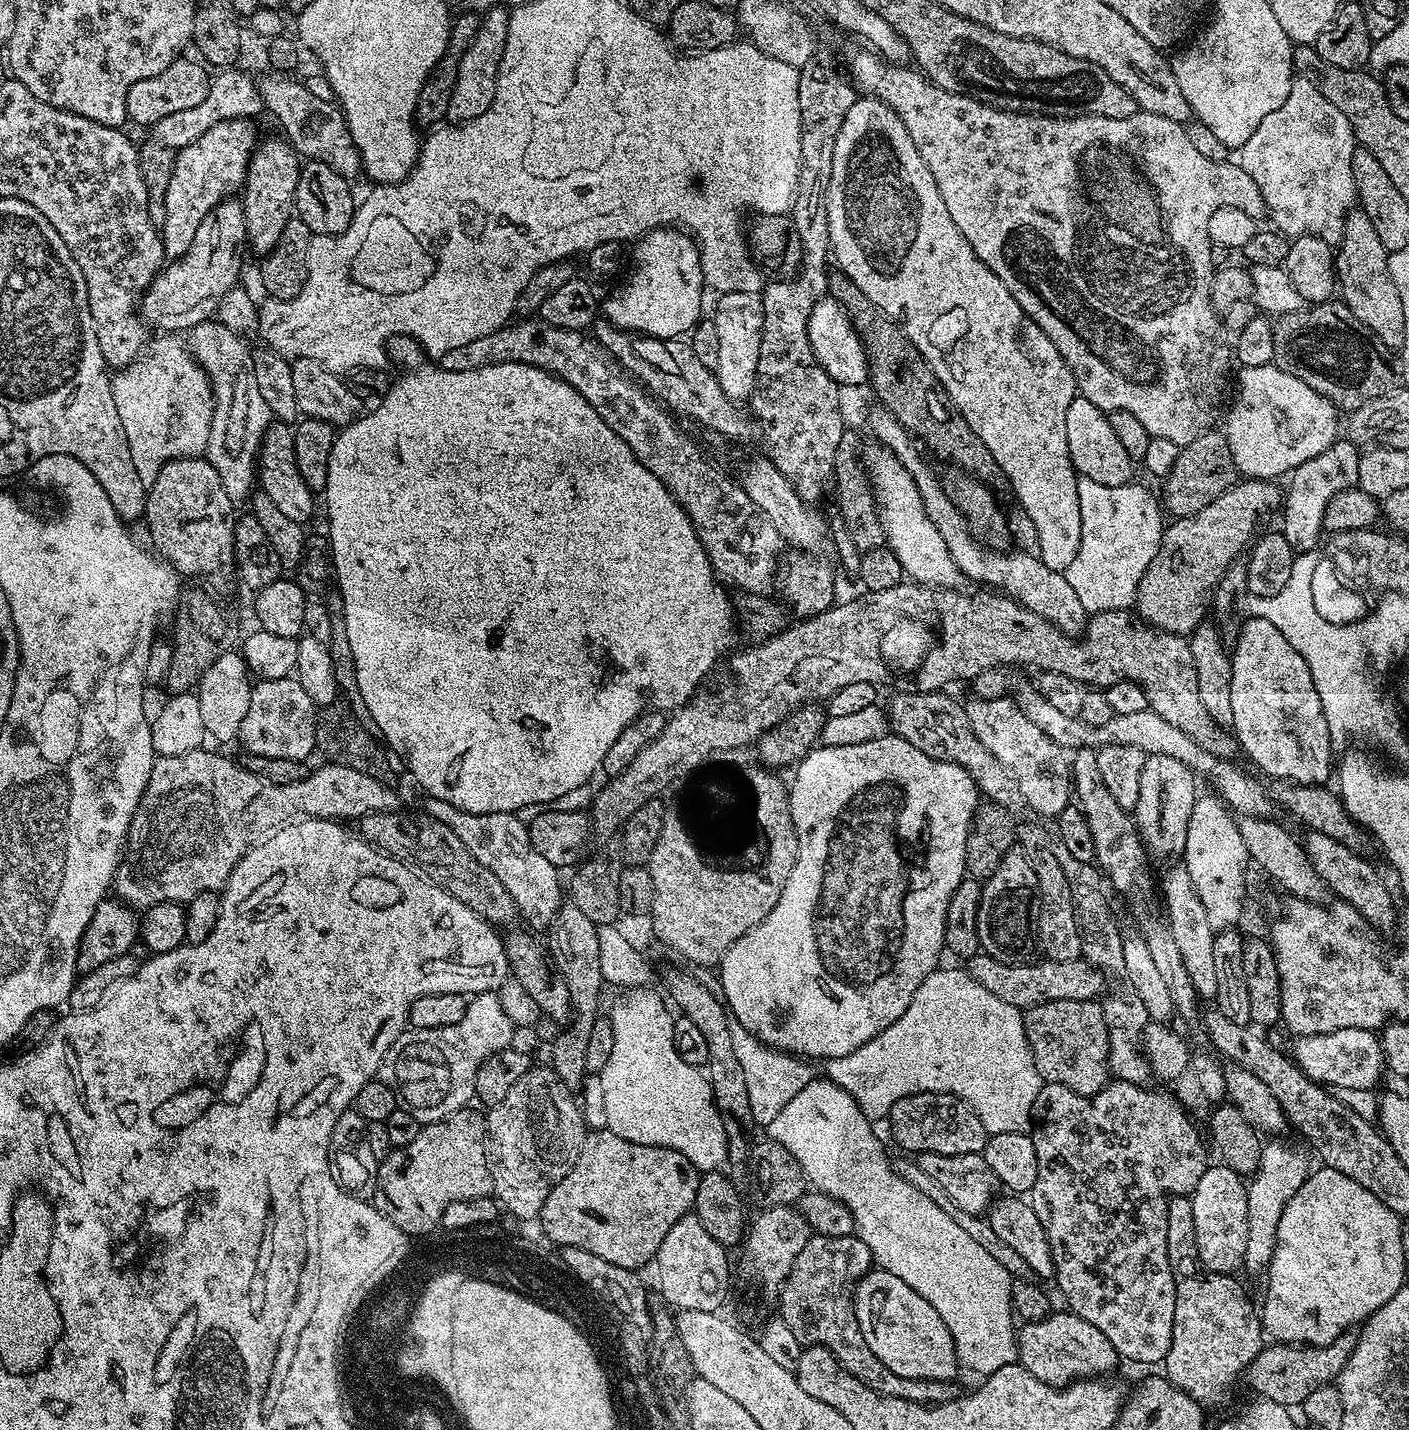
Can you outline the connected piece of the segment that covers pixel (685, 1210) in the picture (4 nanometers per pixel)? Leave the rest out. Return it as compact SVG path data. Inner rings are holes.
M607 1130L589 1131L574 1166L550 1190L538 1217L539 1224L547 1226L556 1240L584 1245L608 1260L615 1260L620 1267L640 1270L643 1264L655 1261L658 1246L670 1234L670 1226L693 1211L694 1184L684 1177L684 1168L684 1157L672 1148L635 1144Z

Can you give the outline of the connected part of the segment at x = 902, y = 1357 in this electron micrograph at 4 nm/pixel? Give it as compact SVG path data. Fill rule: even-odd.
M873 1267L857 1282L854 1299L856 1328L882 1366L890 1366L894 1374L911 1380L952 1382L957 1379L958 1365L950 1330L946 1322L942 1322L938 1310L934 1310L918 1290L910 1290L902 1278L890 1274L885 1268Z

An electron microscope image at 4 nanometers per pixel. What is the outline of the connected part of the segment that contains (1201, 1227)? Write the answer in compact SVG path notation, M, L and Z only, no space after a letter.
M1213 1163L1198 1178L1198 1186L1190 1193L1190 1199L1194 1206L1194 1238L1198 1242L1198 1254L1196 1257L1202 1262L1202 1266L1211 1272L1235 1273L1244 1263L1246 1254L1246 1242L1248 1239L1248 1184L1232 1168L1224 1164Z

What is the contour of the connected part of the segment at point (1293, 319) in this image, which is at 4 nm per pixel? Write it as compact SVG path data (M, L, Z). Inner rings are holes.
M1344 303L1301 306L1296 312L1281 312L1275 318L1276 325L1270 337L1275 363L1280 363L1286 371L1293 372L1291 375L1295 379L1306 382L1306 386L1325 396L1341 413L1358 410L1358 406L1370 402L1370 398L1378 398L1378 394L1386 394L1386 390L1393 387L1392 364L1384 357L1385 351L1378 347L1376 338L1362 322L1358 322L1358 318L1354 318Z

